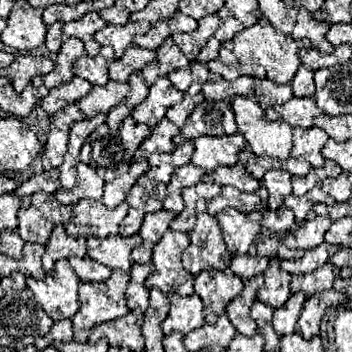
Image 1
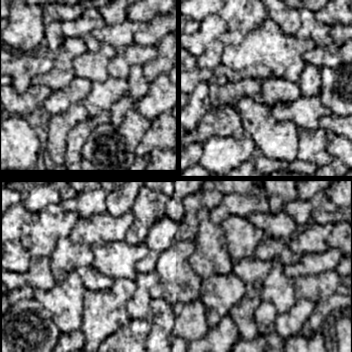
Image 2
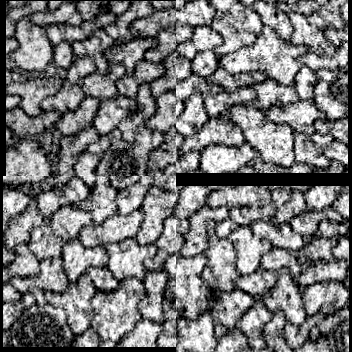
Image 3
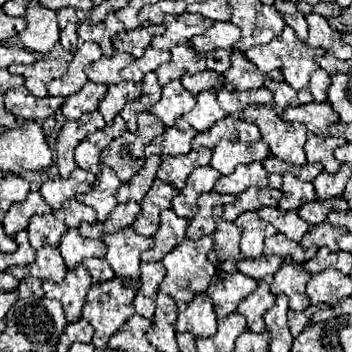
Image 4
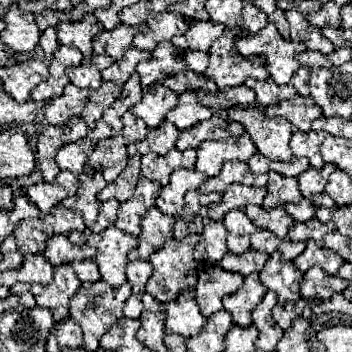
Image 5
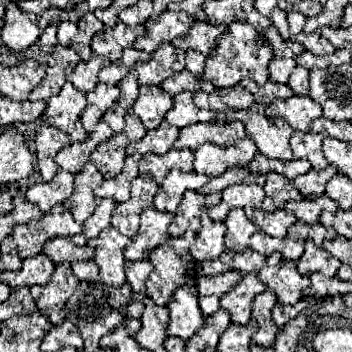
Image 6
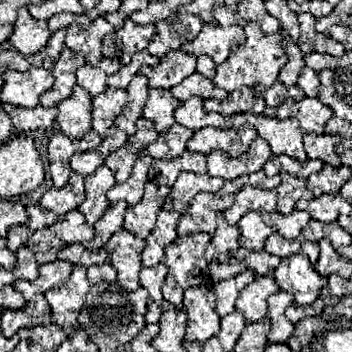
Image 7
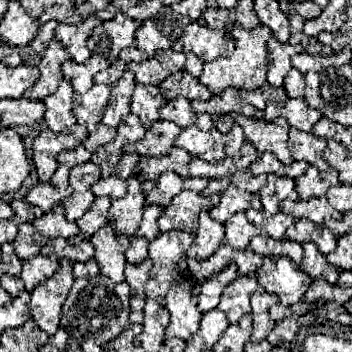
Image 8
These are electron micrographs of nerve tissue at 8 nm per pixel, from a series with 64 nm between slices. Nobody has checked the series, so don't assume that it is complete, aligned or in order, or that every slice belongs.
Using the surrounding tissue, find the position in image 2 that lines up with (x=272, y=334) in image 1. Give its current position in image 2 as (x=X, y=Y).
(x=278, y=338)

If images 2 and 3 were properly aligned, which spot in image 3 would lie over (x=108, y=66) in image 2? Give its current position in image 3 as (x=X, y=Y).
(x=118, y=84)

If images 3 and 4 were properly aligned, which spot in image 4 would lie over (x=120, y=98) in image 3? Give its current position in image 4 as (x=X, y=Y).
(x=126, y=85)

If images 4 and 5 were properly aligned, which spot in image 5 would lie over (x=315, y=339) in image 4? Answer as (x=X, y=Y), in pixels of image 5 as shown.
(x=305, y=335)

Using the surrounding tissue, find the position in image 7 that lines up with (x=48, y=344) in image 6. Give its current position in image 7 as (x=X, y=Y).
(x=66, y=349)

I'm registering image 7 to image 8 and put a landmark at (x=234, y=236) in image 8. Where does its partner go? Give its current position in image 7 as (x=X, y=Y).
(x=249, y=237)

